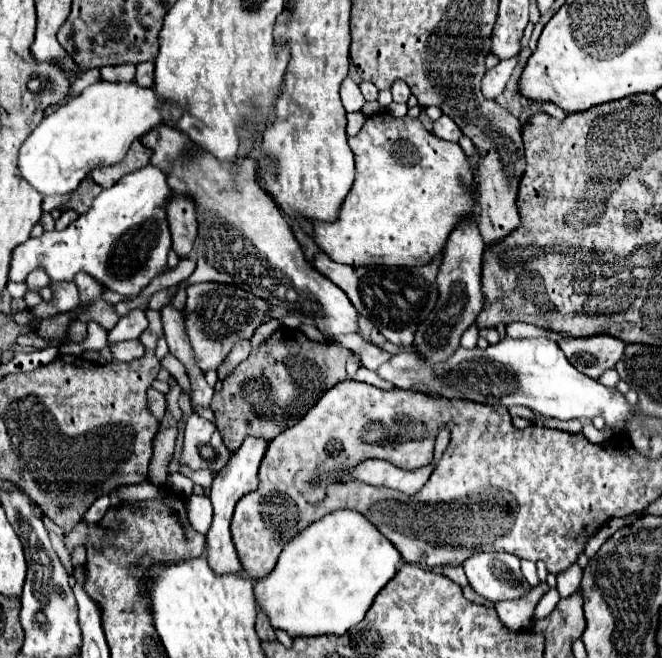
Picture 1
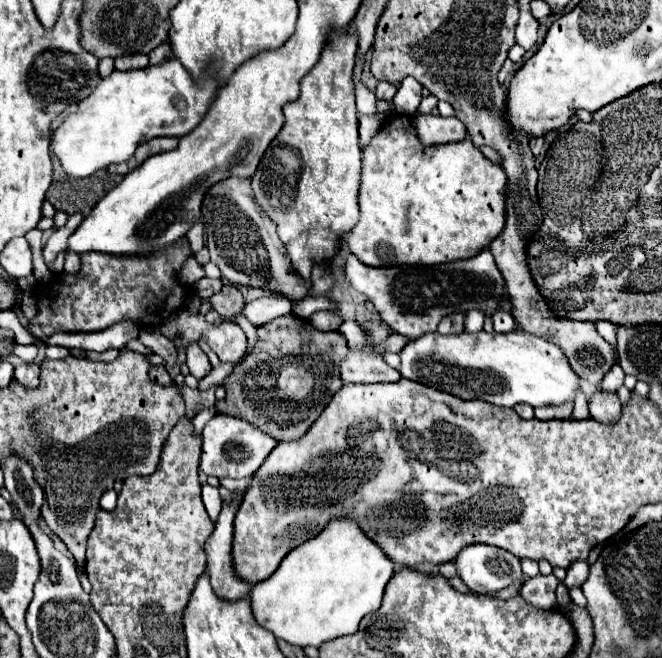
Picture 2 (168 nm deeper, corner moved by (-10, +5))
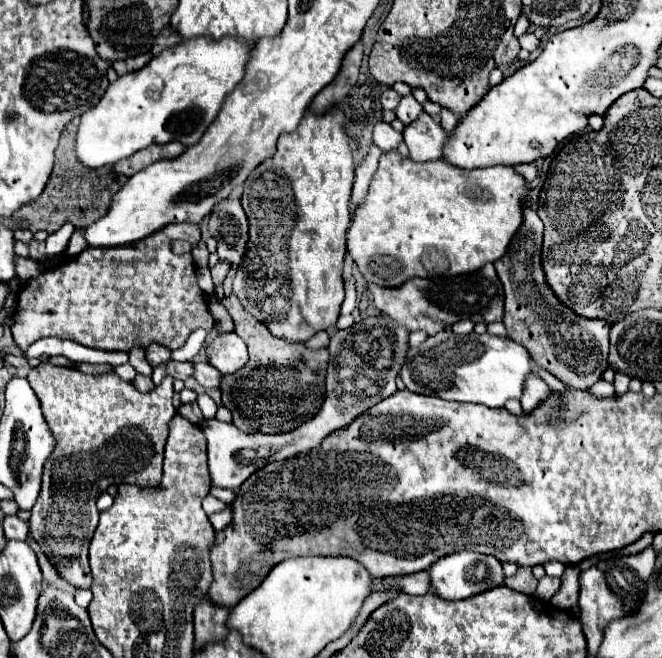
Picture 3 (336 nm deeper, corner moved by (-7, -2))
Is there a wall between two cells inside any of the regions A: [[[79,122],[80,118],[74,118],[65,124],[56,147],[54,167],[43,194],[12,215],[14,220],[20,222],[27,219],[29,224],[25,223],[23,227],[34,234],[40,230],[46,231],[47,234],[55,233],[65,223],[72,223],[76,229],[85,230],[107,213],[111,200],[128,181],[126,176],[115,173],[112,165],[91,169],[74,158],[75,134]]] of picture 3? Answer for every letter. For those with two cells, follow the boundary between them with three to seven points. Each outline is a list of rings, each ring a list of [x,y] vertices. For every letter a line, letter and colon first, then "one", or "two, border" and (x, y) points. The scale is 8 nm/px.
A: one

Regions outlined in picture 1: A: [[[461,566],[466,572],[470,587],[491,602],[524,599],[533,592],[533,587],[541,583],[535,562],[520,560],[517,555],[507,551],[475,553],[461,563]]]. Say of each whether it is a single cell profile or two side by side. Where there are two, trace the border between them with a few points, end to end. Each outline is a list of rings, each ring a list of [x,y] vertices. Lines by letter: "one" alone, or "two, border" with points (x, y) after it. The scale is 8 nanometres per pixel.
A: two, border (521, 560), (521, 573), (533, 586)

